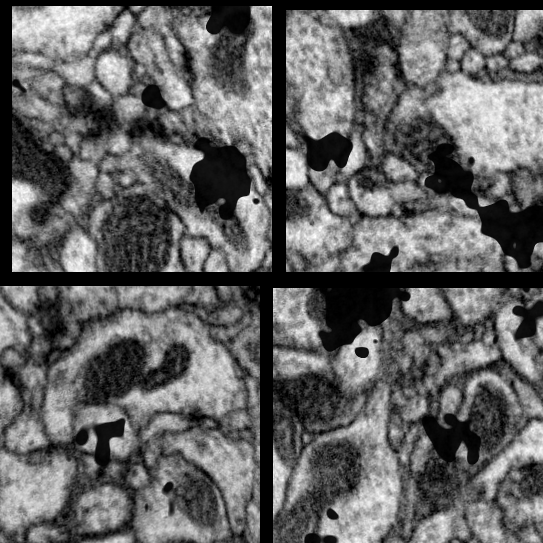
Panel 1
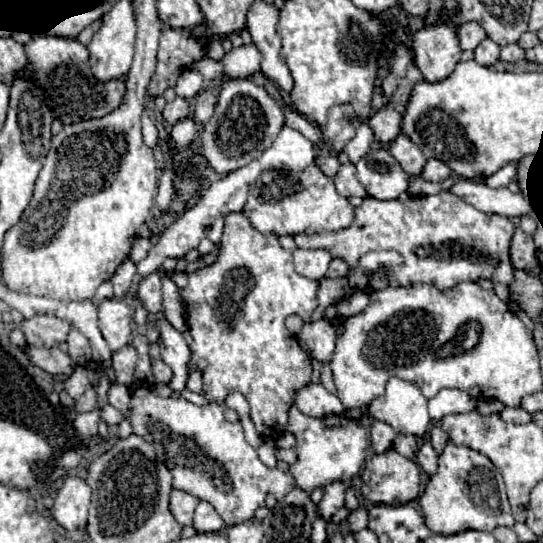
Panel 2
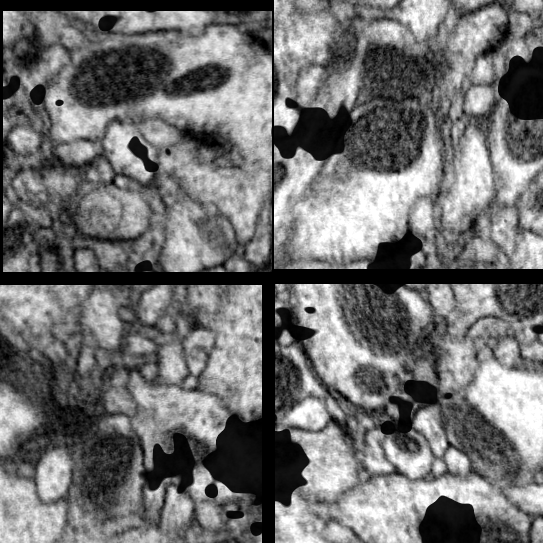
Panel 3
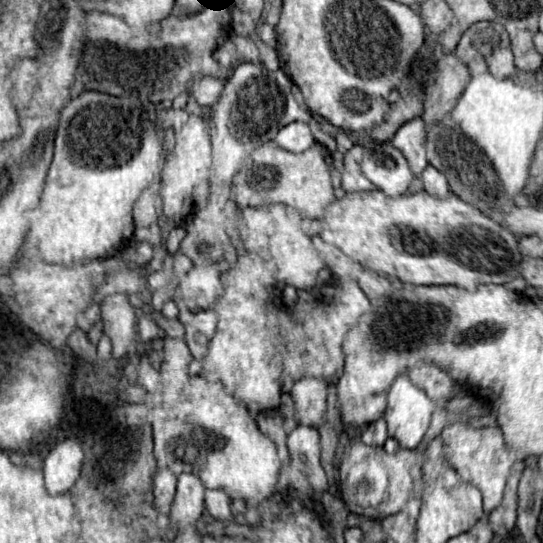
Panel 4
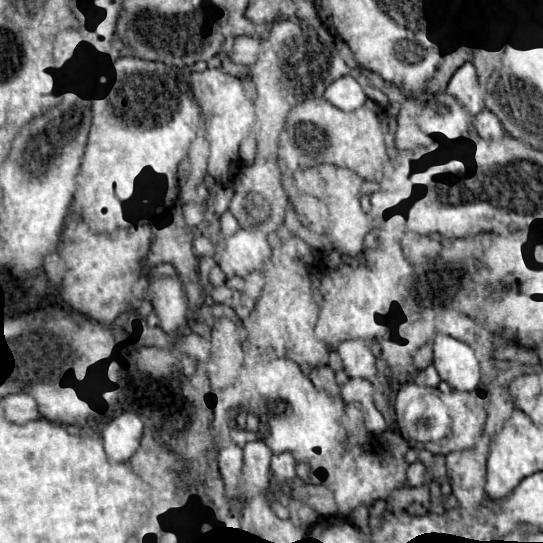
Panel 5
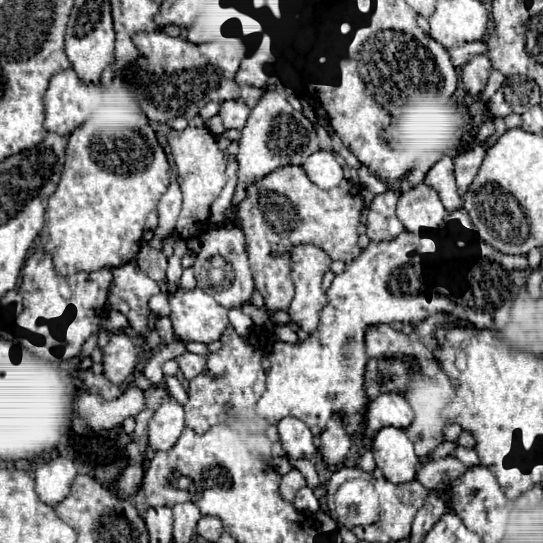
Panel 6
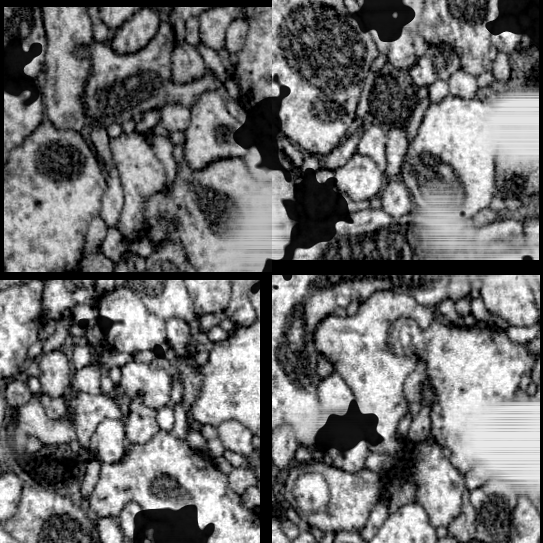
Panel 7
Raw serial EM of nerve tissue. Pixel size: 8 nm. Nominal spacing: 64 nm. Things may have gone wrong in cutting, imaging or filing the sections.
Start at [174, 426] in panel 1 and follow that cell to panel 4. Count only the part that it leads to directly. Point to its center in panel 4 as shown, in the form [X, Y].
[432, 378]

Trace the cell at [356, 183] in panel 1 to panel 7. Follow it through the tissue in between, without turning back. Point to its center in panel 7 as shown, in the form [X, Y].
[360, 178]

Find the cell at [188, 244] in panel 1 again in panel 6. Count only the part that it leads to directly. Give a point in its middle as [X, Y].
[159, 521]

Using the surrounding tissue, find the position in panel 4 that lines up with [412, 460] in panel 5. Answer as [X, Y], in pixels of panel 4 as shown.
[351, 524]

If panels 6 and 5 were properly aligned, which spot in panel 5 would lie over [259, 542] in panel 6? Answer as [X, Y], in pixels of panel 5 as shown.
[334, 470]

